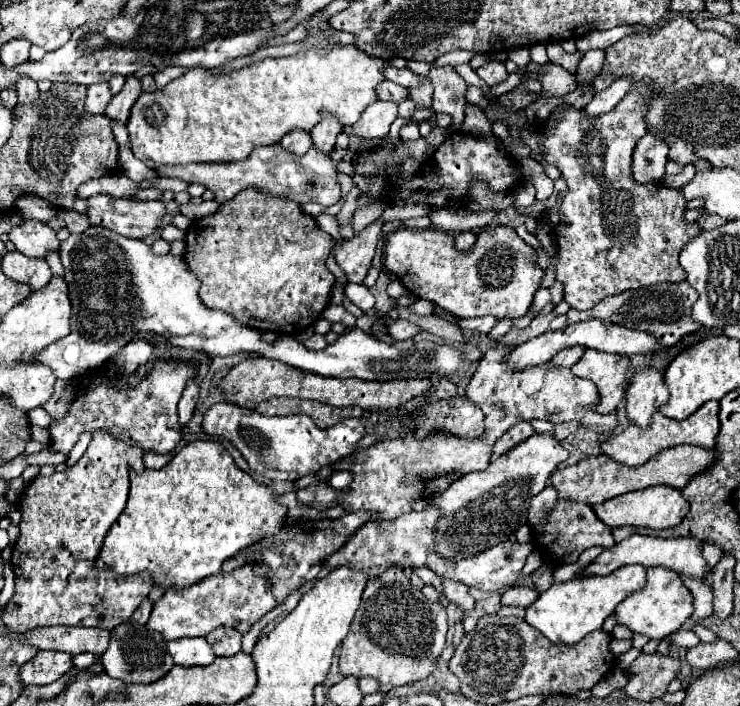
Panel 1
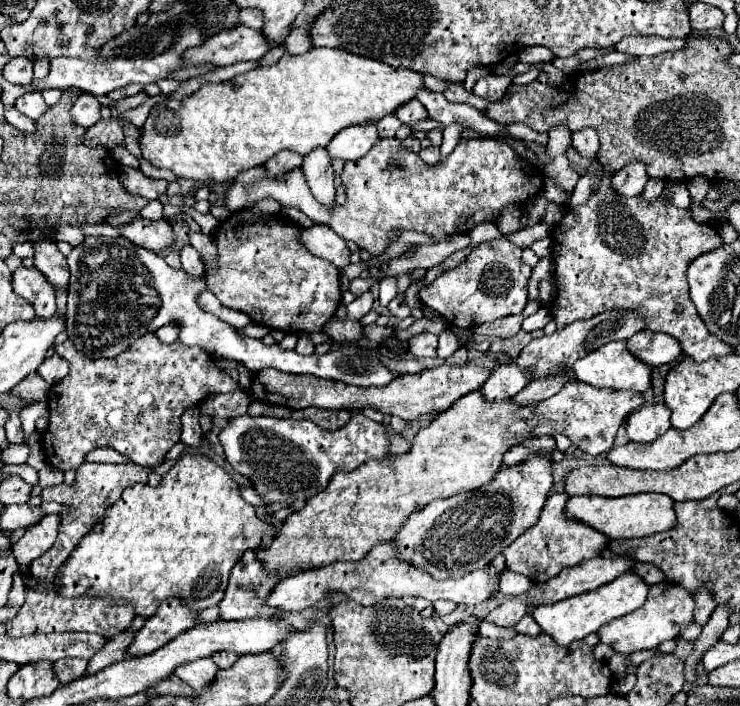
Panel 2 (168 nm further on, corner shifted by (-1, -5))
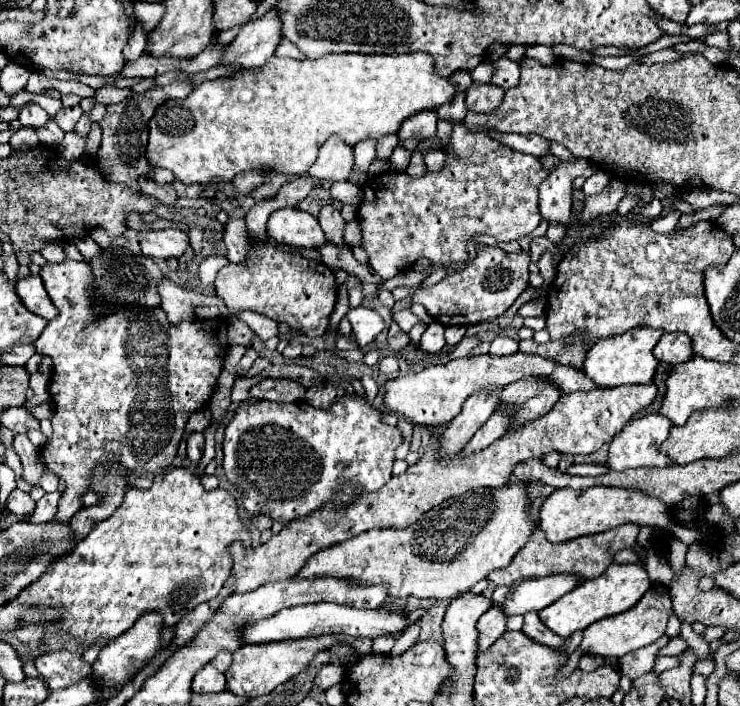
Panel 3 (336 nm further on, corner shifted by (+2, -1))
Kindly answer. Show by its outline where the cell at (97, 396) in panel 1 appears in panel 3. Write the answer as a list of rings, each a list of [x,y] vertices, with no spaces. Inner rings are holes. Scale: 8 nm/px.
[[[67,259],[63,263],[47,263],[45,267],[41,267],[41,279],[45,283],[45,289],[49,293],[53,305],[59,309],[59,315],[47,325],[47,329],[43,331],[39,341],[35,341],[35,351],[41,353],[41,355],[49,355],[53,359],[53,375],[51,375],[51,381],[49,381],[49,393],[51,393],[51,399],[55,403],[55,417],[51,419],[53,437],[51,437],[51,443],[43,449],[43,461],[53,473],[57,473],[67,483],[67,489],[63,491],[63,497],[59,501],[59,513],[53,521],[69,521],[83,507],[83,495],[89,491],[95,467],[117,463],[117,465],[123,465],[127,475],[133,475],[133,473],[143,473],[143,471],[149,471],[149,473],[161,471],[161,469],[167,469],[173,463],[189,417],[209,403],[209,399],[213,395],[213,389],[215,389],[215,383],[221,375],[225,351],[227,351],[227,345],[229,345],[227,343],[227,321],[225,323],[219,321],[219,319],[213,319],[213,321],[181,321],[179,325],[171,325],[167,321],[167,315],[163,313],[163,309],[145,309],[145,319],[141,319],[141,313],[135,313],[135,311],[127,313],[127,309],[123,309],[123,311],[119,309],[119,313],[103,313],[103,317],[93,319],[91,313],[95,313],[95,299],[91,297],[91,281],[95,277],[91,277],[91,267],[85,261],[77,263],[77,261]]]

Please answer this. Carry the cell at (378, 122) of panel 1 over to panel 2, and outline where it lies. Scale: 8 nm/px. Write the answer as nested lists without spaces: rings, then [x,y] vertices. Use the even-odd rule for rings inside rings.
[[[378,123],[350,125],[328,143],[328,153],[332,159],[344,161],[360,159],[370,151],[370,147],[376,141],[378,141]]]

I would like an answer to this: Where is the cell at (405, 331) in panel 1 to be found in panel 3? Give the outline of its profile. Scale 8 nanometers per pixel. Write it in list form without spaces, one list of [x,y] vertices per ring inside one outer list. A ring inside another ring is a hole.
[[[437,321],[431,323],[431,325],[425,329],[423,337],[421,337],[421,349],[427,351],[427,353],[437,353],[437,351],[441,351],[441,349],[445,347],[445,337],[443,337],[443,333],[445,333],[445,327],[443,327],[443,325],[439,325]]]

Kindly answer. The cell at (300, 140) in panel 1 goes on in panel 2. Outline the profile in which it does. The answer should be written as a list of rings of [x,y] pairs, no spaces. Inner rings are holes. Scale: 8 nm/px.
[[[280,151],[270,161],[266,161],[266,169],[268,169],[270,177],[284,175],[286,171],[300,167],[300,165],[302,165],[302,155],[294,153],[294,151]]]

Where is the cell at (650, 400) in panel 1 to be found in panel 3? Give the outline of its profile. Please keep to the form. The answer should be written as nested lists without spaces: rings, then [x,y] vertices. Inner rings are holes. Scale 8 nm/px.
[[[659,413],[631,419],[623,427],[623,431],[611,441],[607,465],[613,471],[623,471],[623,469],[631,469],[631,467],[667,467],[667,465],[671,465],[673,461],[665,453],[661,453],[661,445],[667,439],[671,427],[673,427],[673,423]]]

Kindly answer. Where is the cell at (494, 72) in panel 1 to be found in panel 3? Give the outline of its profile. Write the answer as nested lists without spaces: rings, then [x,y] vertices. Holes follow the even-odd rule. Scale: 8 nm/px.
[[[473,83],[467,89],[467,97],[465,97],[465,105],[469,111],[475,113],[491,113],[493,109],[497,109],[503,101],[505,91],[501,87],[495,87],[491,83]]]

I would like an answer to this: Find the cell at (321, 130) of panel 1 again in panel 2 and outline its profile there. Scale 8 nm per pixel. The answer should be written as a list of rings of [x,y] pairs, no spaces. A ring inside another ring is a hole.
[[[326,147],[312,149],[304,157],[302,169],[304,169],[306,181],[308,181],[314,197],[324,205],[332,205],[334,195],[336,195],[336,187],[334,187],[332,161],[330,161],[330,155],[326,153]]]

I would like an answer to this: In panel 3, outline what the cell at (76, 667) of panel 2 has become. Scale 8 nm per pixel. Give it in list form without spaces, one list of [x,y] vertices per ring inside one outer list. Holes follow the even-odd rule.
[[[51,651],[35,661],[37,671],[49,683],[49,689],[67,689],[91,673],[91,665],[69,651]]]

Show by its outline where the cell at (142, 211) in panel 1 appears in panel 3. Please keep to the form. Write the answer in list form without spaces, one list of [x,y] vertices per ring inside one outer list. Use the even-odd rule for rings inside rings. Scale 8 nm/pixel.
[[[181,229],[139,231],[139,243],[143,255],[151,259],[179,259],[189,249],[189,239]]]

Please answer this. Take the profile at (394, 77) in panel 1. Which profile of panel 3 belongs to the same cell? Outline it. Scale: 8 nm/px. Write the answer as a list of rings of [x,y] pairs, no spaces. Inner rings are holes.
[[[489,131],[487,135],[501,141],[501,143],[505,143],[505,145],[509,145],[515,151],[521,151],[521,153],[529,153],[529,155],[535,155],[535,157],[543,157],[543,155],[549,153],[549,141],[539,137],[539,135],[495,133],[495,131]]]

